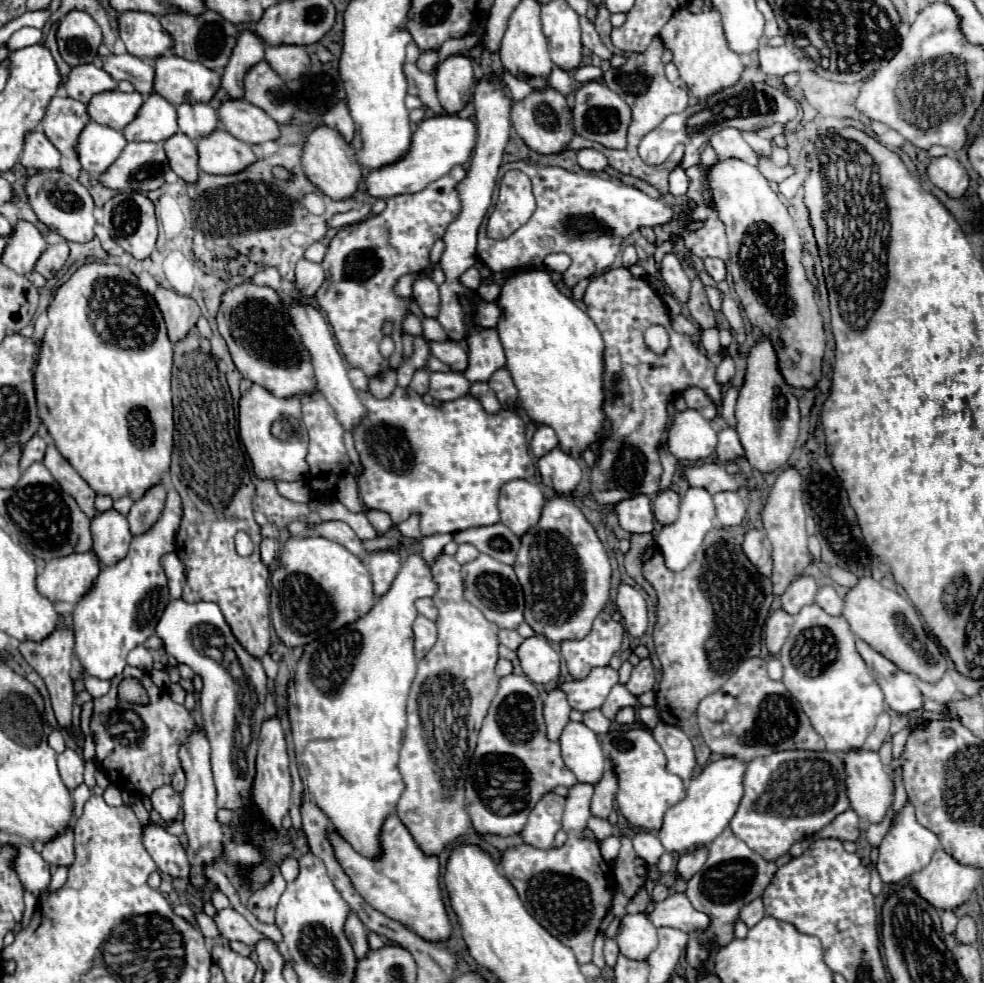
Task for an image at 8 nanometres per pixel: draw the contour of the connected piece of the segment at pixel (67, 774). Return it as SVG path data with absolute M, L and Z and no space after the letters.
M66 749L64 753L58 755L58 771L60 771L60 777L64 781L64 785L74 791L78 785L82 785L82 773L84 773L84 759L72 751L72 749Z

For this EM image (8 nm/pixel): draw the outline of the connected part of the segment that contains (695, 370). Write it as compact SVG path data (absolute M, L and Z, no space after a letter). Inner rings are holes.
M626 267L610 269L610 271L594 277L590 281L590 285L586 287L584 303L586 303L588 317L596 323L596 327L602 333L602 339L606 343L606 349L604 349L604 405L602 405L602 409L604 409L606 419L610 421L610 433L600 443L600 455L598 455L596 465L592 467L592 473L590 473L590 493L588 493L588 497L598 505L616 505L622 499L630 499L630 497L636 497L636 495L642 495L642 493L644 495L656 495L658 489L660 489L658 485L660 485L660 475L662 475L662 465L660 465L660 459L658 459L658 445L660 445L662 433L664 433L666 423L668 423L668 413L666 413L668 401L672 401L672 397L682 393L686 387L696 385L696 387L704 389L716 405L720 405L722 385L716 381L716 365L696 347L698 335L694 339L690 339L690 337L680 335L672 329L670 315L668 315L668 309L662 303L662 299L652 291L652 287L647 280L642 277L634 277ZM654 323L664 325L666 331L670 333L670 347L662 357L654 355L644 345L644 331ZM628 367L636 367L640 383L646 385L644 387L646 397L642 401L644 417L636 427L624 425L624 419L626 419L626 415L630 413L630 407L632 407L632 397L628 393L630 387L628 387L628 379L626 379L626 369Z

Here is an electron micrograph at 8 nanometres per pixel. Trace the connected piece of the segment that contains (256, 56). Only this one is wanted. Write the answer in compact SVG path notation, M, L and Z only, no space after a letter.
M244 29L236 39L236 49L222 73L222 87L230 93L230 97L242 97L242 77L244 73L264 59L266 43L252 31Z

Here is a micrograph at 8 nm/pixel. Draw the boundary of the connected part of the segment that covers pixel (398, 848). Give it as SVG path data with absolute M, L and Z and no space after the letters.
M390 813L380 831L380 855L374 859L362 857L340 837L340 833L328 833L336 859L340 861L344 873L350 877L354 889L364 897L364 901L386 917L400 921L410 931L426 941L442 941L450 935L450 923L444 909L444 901L438 887L438 857L426 857L414 843L408 829L402 825L396 813Z

